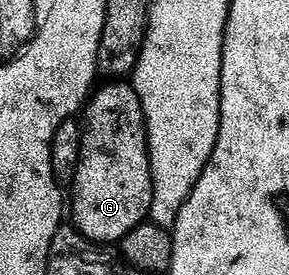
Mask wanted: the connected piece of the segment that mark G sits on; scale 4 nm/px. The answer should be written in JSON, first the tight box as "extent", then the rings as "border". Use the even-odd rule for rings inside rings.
{"extent":[69,117,151,243],"border":[[[93,117],[88,124],[90,132],[87,132],[87,140],[80,149],[79,166],[76,169],[73,188],[75,194],[70,194],[69,209],[75,212],[74,224],[80,233],[88,241],[96,243],[119,243],[123,237],[129,235],[139,225],[148,220],[151,212],[151,157],[147,154],[147,143],[141,143],[137,133],[137,149],[111,149],[113,135],[119,137],[119,131],[111,131],[113,119]]]}

